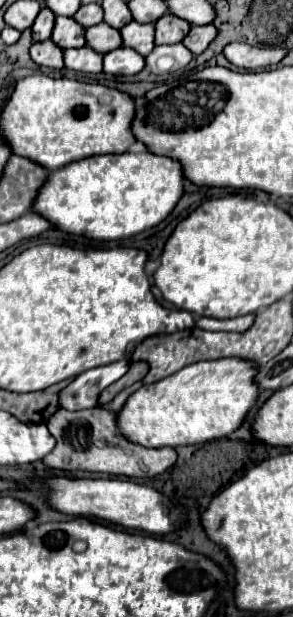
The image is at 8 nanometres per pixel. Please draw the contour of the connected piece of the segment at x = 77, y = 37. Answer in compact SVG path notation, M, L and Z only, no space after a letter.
M57 17L53 33L51 33L51 41L61 49L85 47L83 27L73 17Z

